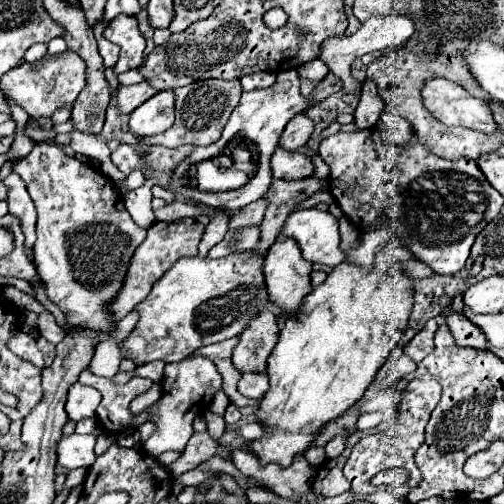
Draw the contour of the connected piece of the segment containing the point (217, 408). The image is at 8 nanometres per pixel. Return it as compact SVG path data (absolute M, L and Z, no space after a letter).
M219 390L219 392L217 392L217 396L213 398L211 406L209 406L209 412L217 414L217 416L223 416L223 412L225 412L227 404L229 404L229 398L227 398L227 394L225 394L223 390Z

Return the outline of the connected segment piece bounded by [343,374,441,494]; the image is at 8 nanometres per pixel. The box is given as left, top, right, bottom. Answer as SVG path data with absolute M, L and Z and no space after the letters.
M429 374L419 376L419 378L415 378L407 384L407 388L403 390L403 398L401 398L398 405L398 417L395 424L389 430L383 430L375 436L375 438L379 438L377 444L367 446L367 438L361 438L355 444L347 464L343 468L347 480L351 482L351 492L353 494L373 494L373 492L384 489L385 486L372 487L370 480L371 476L375 476L377 472L387 470L387 468L405 468L405 470L413 472L413 486L417 488L417 484L421 482L421 472L419 472L419 468L413 460L413 452L417 452L417 448L425 440L425 424L429 420L431 410L437 406L439 396L441 396L441 386Z

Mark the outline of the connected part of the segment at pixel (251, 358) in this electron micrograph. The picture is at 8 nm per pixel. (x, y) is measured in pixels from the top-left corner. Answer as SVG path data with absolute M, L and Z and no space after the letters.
M261 312L251 324L249 328L245 328L245 332L241 334L241 342L237 344L237 348L233 350L233 366L239 372L267 372L267 358L273 352L275 344L279 338L279 324L277 324L277 316L273 312Z

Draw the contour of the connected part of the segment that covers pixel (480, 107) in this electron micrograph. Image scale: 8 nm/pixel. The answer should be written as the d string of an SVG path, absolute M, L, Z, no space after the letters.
M427 80L421 96L425 108L445 126L463 126L485 134L493 134L499 128L487 102L473 98L463 86L451 80Z

